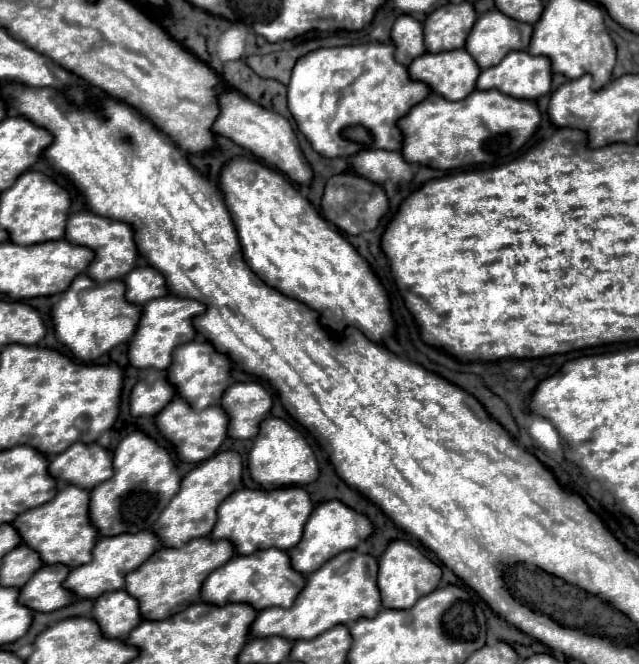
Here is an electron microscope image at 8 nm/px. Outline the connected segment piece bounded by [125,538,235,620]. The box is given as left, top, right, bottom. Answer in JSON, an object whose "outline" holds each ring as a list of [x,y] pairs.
{"outline":[[[211,538],[189,540],[189,544],[183,544],[181,548],[159,548],[141,568],[125,576],[125,592],[137,596],[143,620],[165,620],[195,604],[205,578],[221,568],[233,554],[235,548],[231,542]]]}

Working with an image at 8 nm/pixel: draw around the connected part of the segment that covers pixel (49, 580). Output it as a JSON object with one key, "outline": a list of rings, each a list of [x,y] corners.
{"outline":[[[63,564],[41,566],[19,590],[19,604],[35,612],[51,612],[71,602],[71,592],[63,588],[69,568]]]}

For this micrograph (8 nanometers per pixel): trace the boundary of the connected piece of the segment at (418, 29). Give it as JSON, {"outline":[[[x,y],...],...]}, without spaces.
{"outline":[[[399,16],[391,28],[391,40],[395,44],[395,60],[409,66],[417,56],[425,54],[423,26],[411,16]]]}

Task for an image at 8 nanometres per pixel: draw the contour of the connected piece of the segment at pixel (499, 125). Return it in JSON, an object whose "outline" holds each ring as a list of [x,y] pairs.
{"outline":[[[473,90],[465,100],[449,102],[439,94],[429,94],[421,104],[409,110],[409,116],[397,120],[405,144],[401,156],[409,164],[421,164],[437,170],[465,168],[473,164],[501,166],[515,160],[541,122],[541,112],[531,100],[519,100],[499,90]]]}

